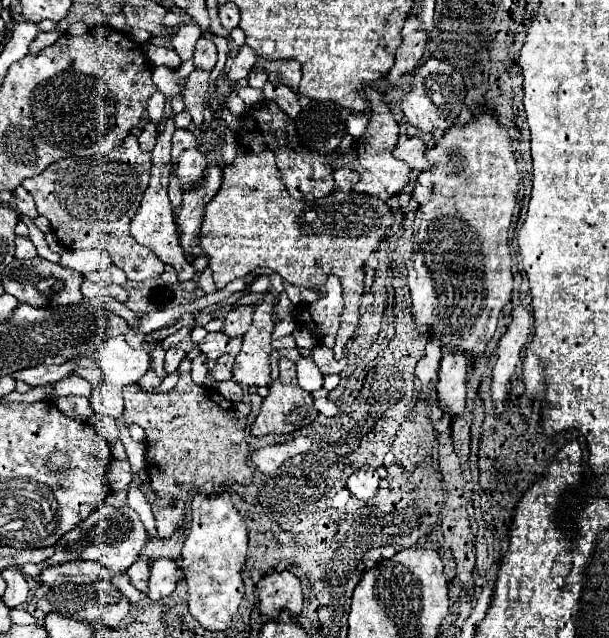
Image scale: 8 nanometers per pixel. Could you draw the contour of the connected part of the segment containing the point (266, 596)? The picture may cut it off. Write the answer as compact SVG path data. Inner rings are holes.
M274 571L264 575L258 585L258 603L262 615L276 619L282 611L298 615L302 611L302 587L294 573Z

